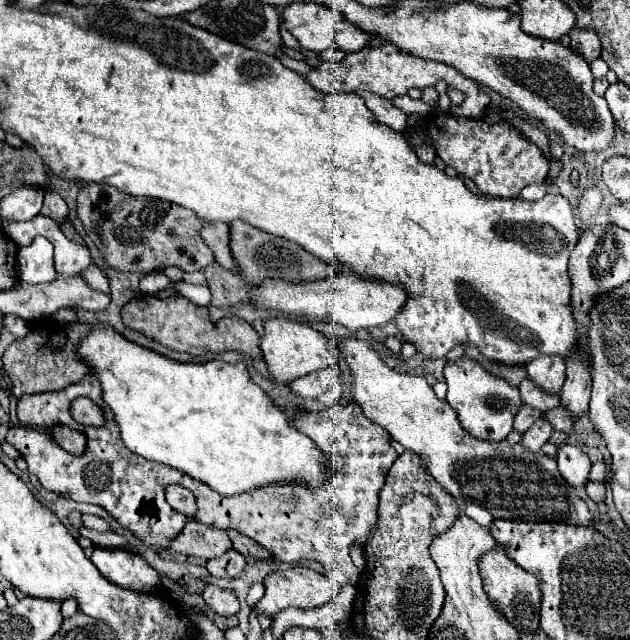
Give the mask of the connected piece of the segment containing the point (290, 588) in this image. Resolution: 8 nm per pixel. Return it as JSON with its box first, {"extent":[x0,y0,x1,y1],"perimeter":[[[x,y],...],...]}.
{"extent":[253,566,341,616],"perimeter":[[[295,566],[295,568],[289,568],[285,572],[273,572],[265,578],[265,596],[253,606],[253,610],[261,616],[261,614],[267,614],[267,616],[275,616],[287,608],[317,608],[317,606],[323,606],[327,604],[329,600],[333,600],[341,586],[339,584],[333,584],[329,582],[323,574],[311,570],[311,568],[305,568],[305,566]]]}

